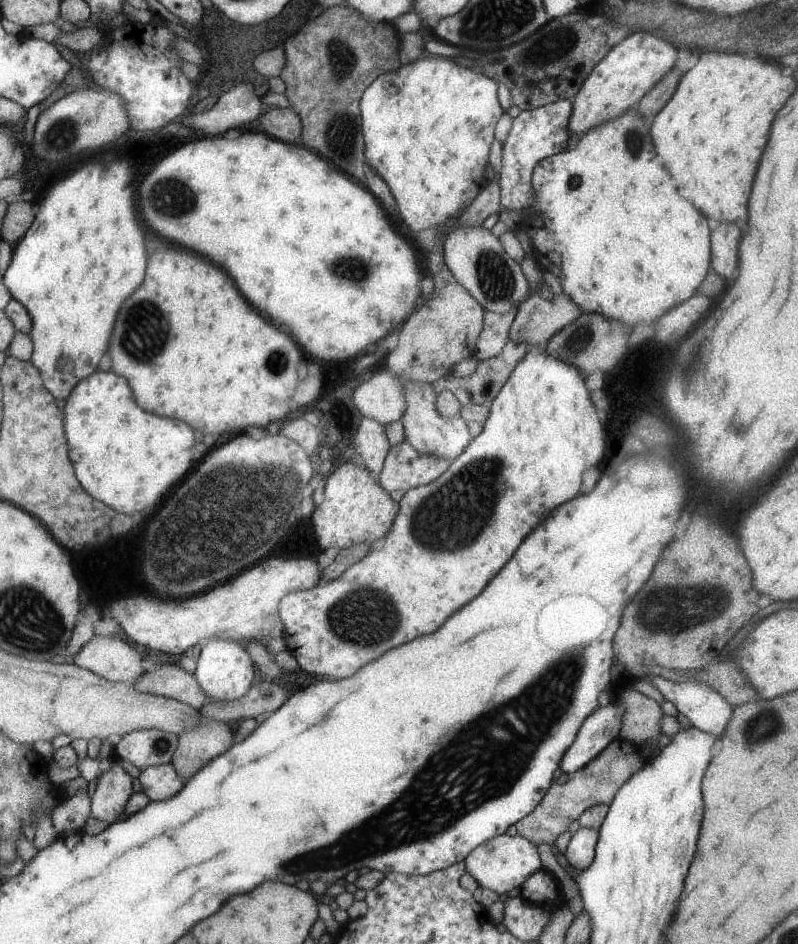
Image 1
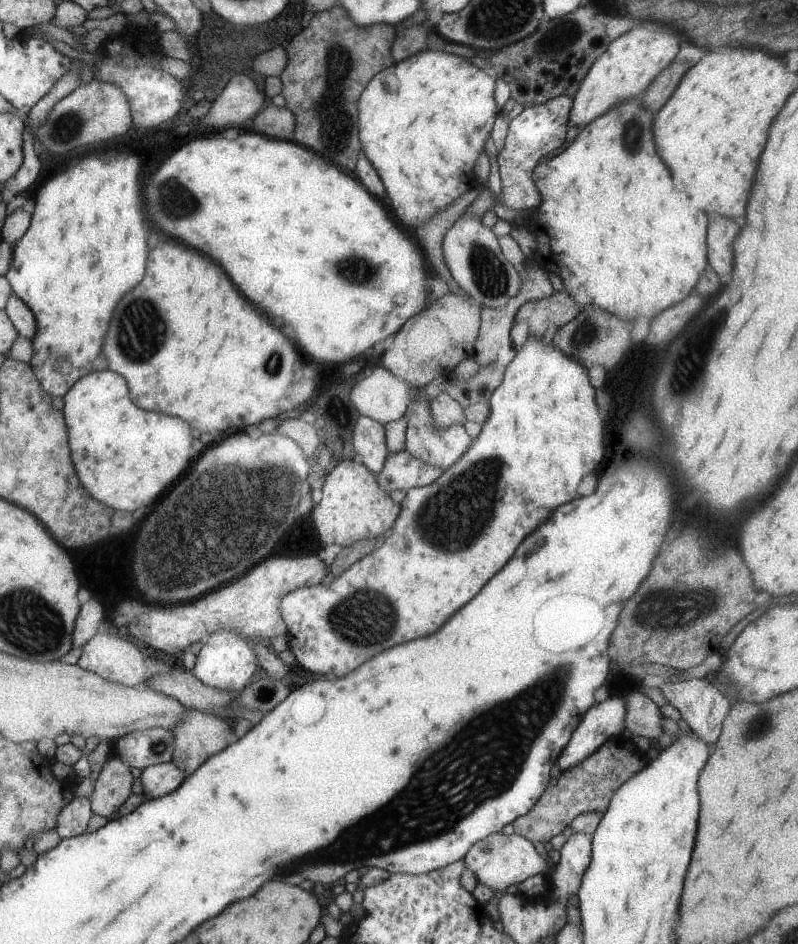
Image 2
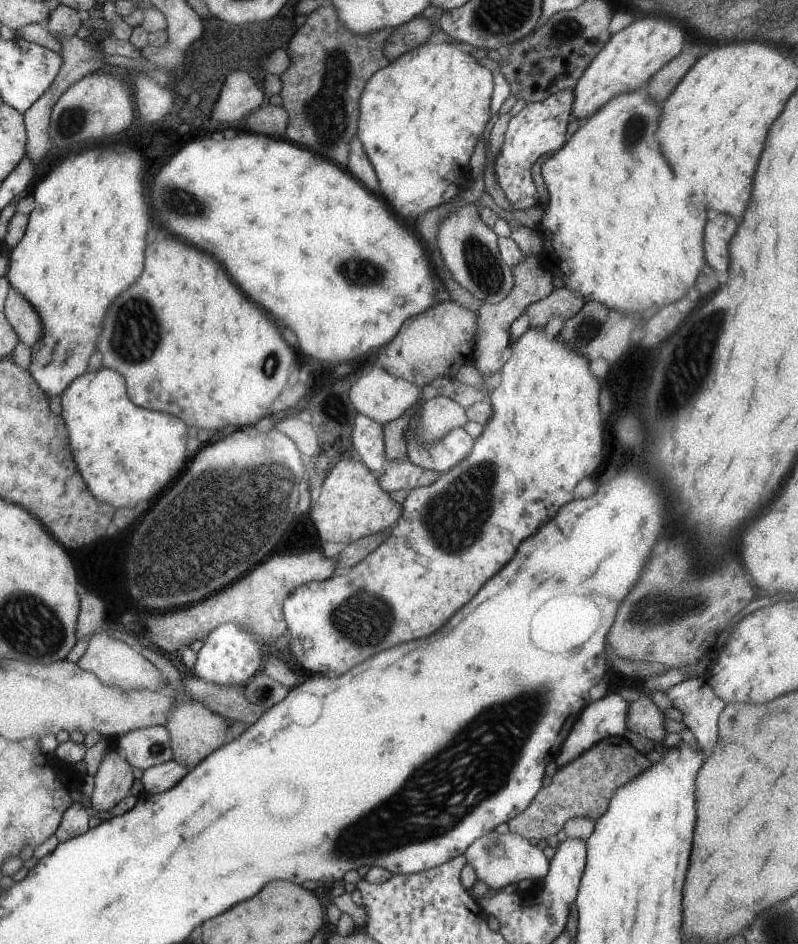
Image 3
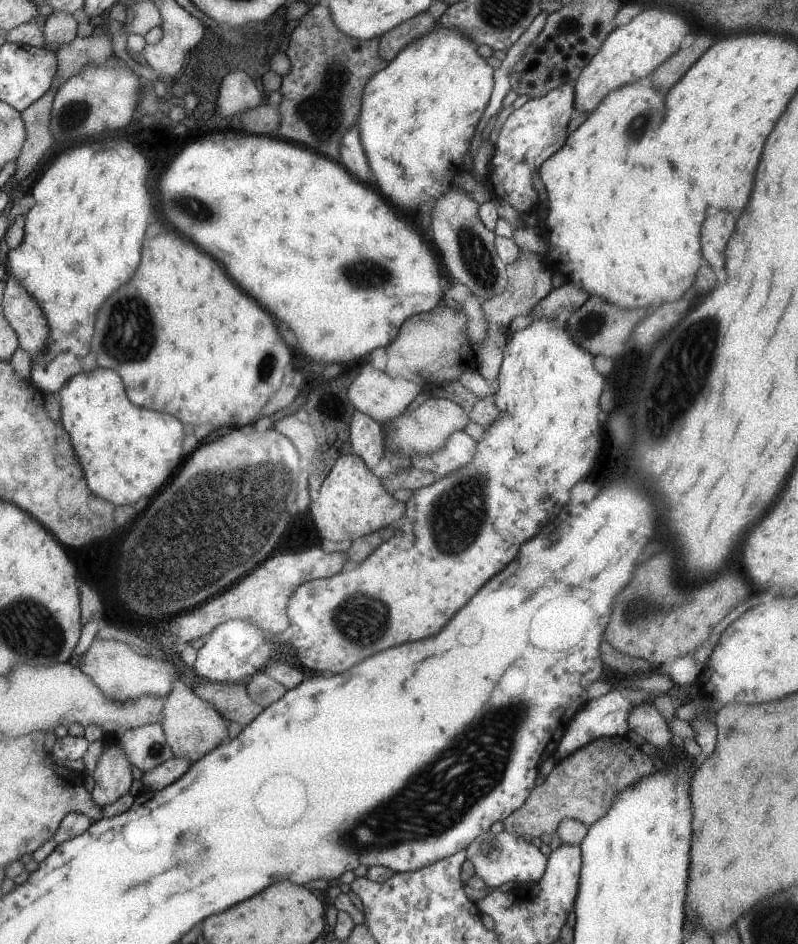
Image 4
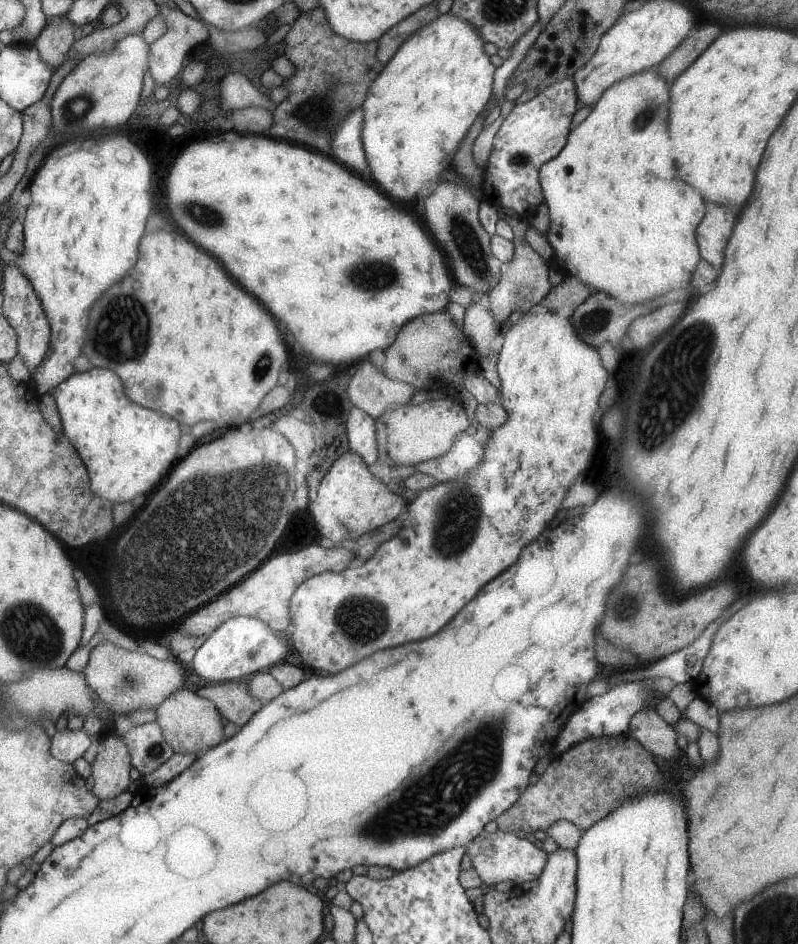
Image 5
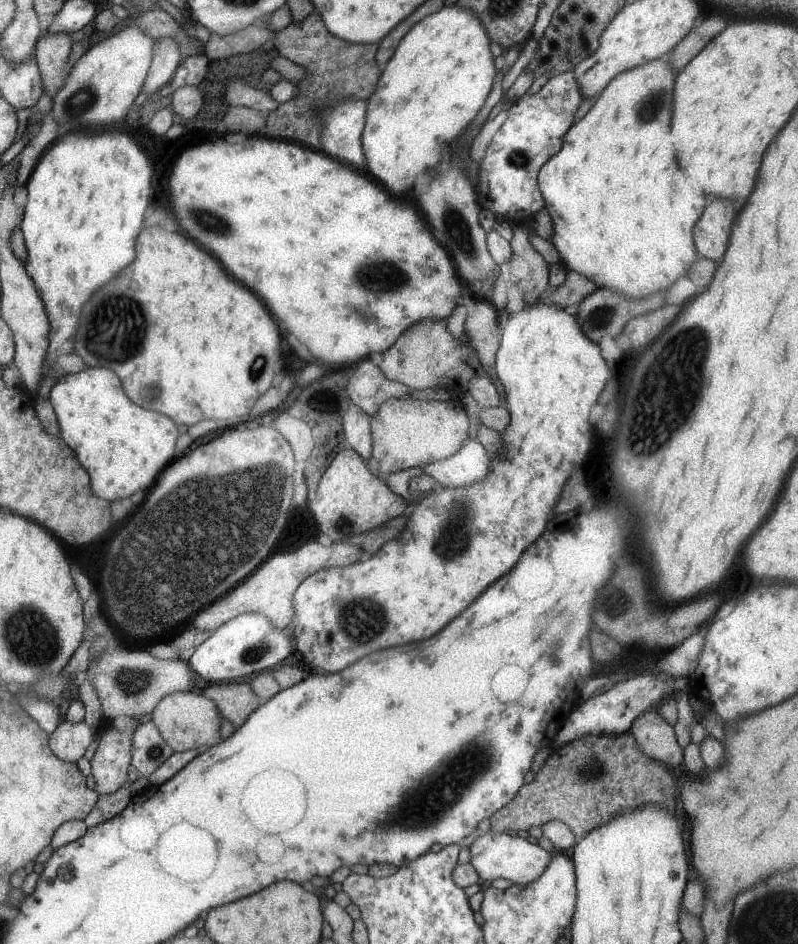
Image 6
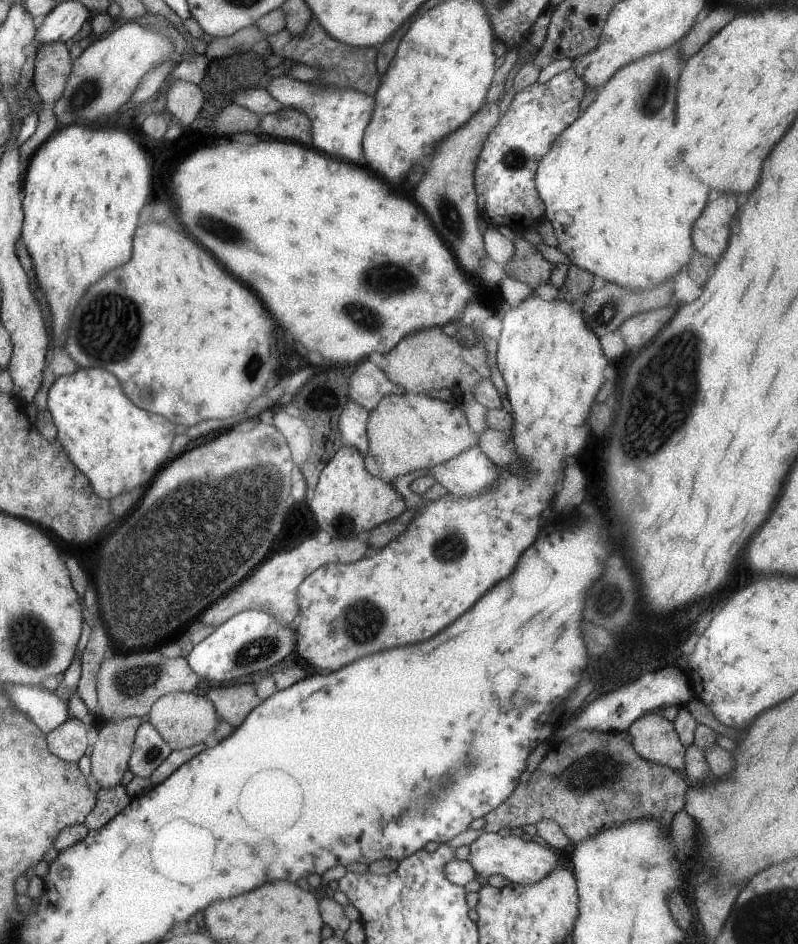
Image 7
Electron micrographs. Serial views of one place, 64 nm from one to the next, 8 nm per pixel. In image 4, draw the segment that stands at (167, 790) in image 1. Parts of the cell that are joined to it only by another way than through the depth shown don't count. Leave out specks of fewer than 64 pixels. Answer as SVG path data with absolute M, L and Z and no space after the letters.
M172 756L151 770L145 771L140 778L145 788L145 794L150 794L170 785L189 768L189 765L189 761Z

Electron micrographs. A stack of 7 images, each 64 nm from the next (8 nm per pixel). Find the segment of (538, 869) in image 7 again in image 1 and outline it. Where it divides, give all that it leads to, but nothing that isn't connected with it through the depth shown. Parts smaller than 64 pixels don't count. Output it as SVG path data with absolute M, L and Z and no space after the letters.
M519 835L494 836L481 844L478 844L463 860L464 870L470 874L479 887L483 887L506 897L507 892L520 884L541 866L541 860L537 855L537 849L526 838Z

